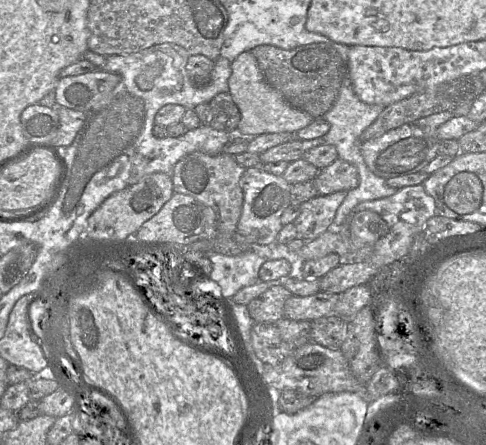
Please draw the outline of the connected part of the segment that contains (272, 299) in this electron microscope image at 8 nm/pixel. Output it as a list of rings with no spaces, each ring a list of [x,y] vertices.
[[[269,283],[270,288],[248,305],[248,312],[255,323],[275,324],[284,317],[284,304],[291,293],[282,283]]]

